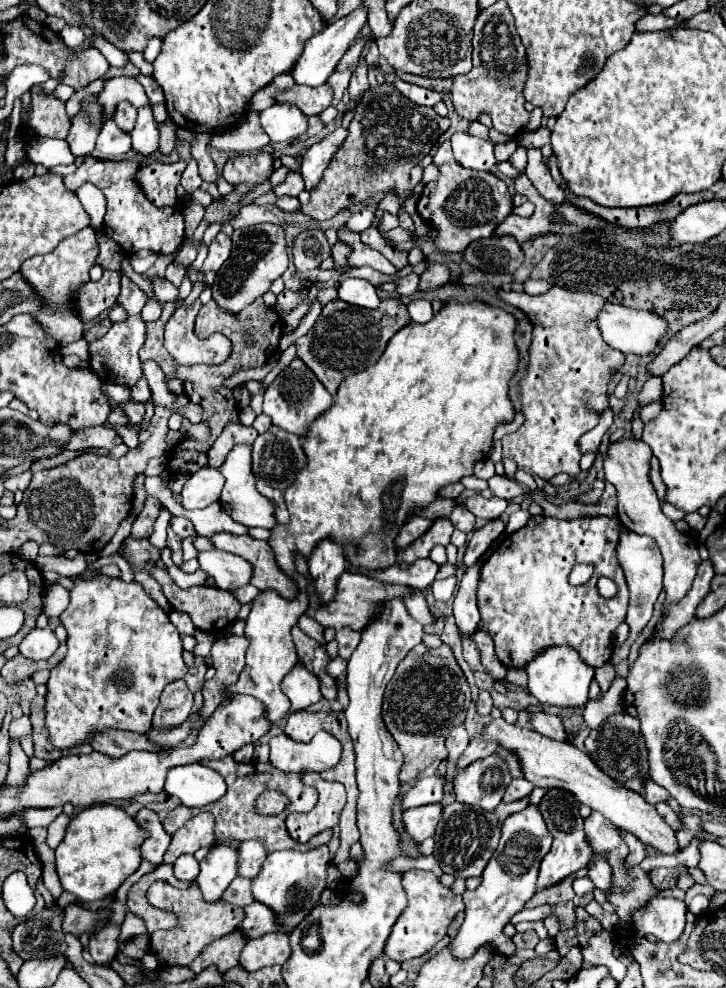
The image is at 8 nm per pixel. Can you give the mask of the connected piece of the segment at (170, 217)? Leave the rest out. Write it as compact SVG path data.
M86 157L84 163L72 175L64 177L64 185L70 187L72 191L76 191L84 183L92 183L104 193L104 197L108 201L104 229L106 229L108 237L118 241L128 255L132 255L140 249L148 249L148 251L154 251L160 255L172 255L184 239L184 217L180 213L182 205L156 207L154 203L150 203L148 197L144 195L142 187L138 185L138 181L134 179L136 173L140 171L140 167L142 167L142 163L136 159L102 161L96 157Z

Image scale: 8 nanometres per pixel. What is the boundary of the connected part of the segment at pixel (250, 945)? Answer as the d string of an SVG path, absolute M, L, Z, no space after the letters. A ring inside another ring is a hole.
M266 933L248 941L240 955L240 965L246 971L258 971L268 965L284 965L290 957L290 943L286 933Z

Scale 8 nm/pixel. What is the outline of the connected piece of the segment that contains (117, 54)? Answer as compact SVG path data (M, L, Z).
M98 35L92 37L92 45L108 59L108 63L110 63L112 67L126 67L126 65L130 63L130 57L128 57L124 51L116 49L112 43L108 43L106 39L102 39L102 37L98 37Z

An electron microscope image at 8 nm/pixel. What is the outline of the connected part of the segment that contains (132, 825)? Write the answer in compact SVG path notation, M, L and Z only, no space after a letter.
M96 805L80 811L68 825L62 843L56 847L56 871L64 891L76 895L80 901L102 901L116 893L116 889L140 865L140 843L144 833L136 821L114 805Z

